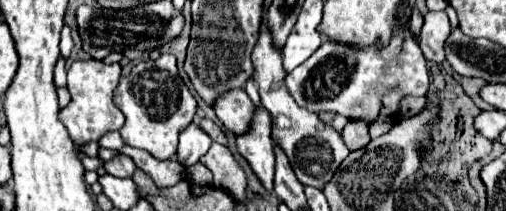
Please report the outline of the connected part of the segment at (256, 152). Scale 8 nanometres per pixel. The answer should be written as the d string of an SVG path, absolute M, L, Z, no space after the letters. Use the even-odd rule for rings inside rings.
M263 105L255 107L255 115L249 129L237 137L237 149L249 161L265 189L271 191L275 153L271 141L271 117Z

